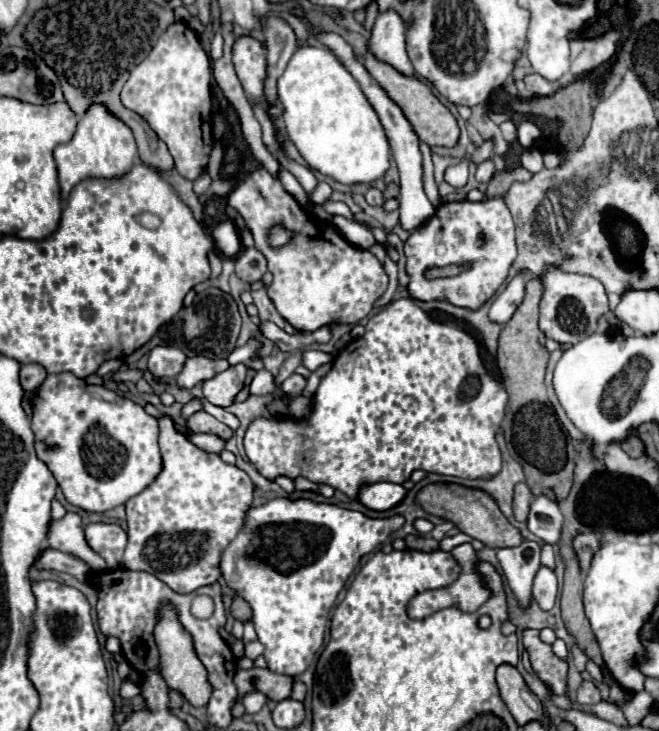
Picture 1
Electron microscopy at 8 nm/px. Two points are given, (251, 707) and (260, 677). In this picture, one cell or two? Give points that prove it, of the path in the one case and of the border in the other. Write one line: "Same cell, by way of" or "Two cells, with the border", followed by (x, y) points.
Two cells, with the border (241, 700), (246, 694), (248, 694), (248, 692), (260, 691), (263, 692), (269, 698), (269, 701)

